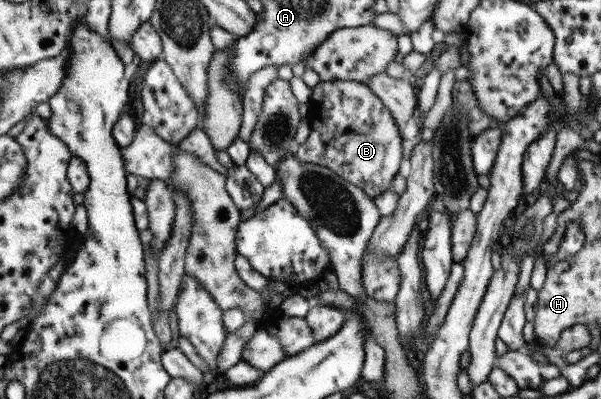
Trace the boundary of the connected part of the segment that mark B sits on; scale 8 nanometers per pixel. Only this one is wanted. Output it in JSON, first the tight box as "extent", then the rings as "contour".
{"extent":[297,80,403,200],"contour":[[[356,80],[320,81],[312,92],[310,109],[313,111],[313,121],[310,126],[313,132],[301,144],[297,156],[304,163],[330,168],[345,180],[362,188],[373,200],[381,193],[392,190],[393,181],[403,162],[403,138],[390,108],[367,83]]]}

